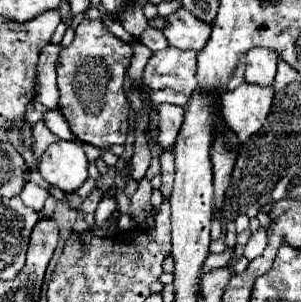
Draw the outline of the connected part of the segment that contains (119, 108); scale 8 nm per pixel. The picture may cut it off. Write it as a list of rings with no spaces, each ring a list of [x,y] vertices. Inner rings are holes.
[[[84,18],[70,46],[60,52],[56,62],[58,72],[58,110],[64,114],[72,134],[86,144],[106,148],[110,144],[124,144],[128,138],[126,120],[126,94],[124,94],[124,70],[130,64],[130,44],[116,38],[102,28],[102,20]]]

